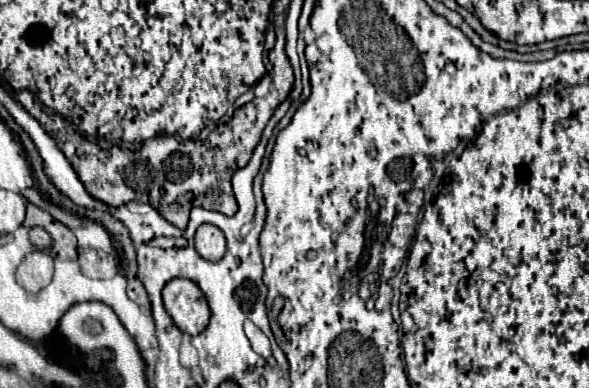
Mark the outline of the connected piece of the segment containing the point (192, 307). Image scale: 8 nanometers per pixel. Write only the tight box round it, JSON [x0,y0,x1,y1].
[162,279,210,335]

